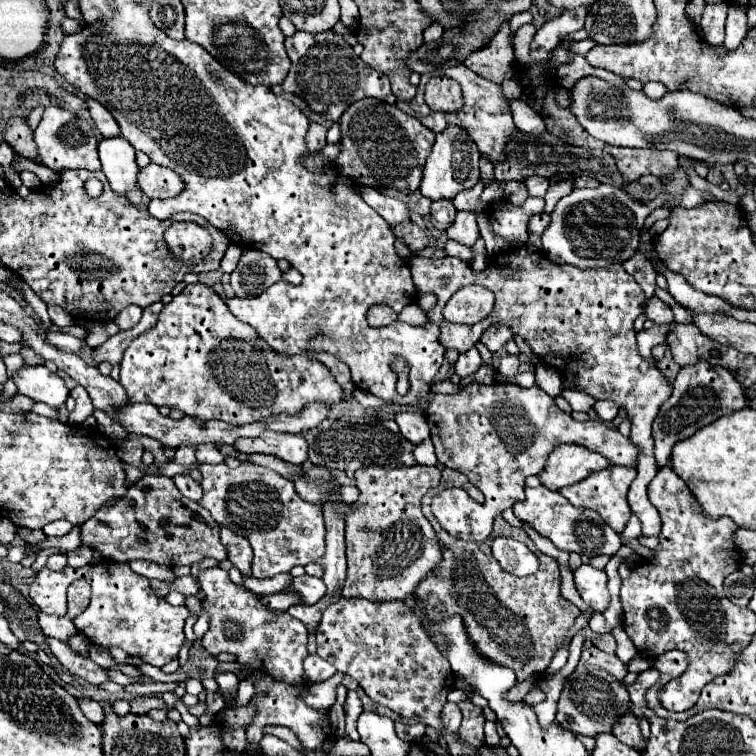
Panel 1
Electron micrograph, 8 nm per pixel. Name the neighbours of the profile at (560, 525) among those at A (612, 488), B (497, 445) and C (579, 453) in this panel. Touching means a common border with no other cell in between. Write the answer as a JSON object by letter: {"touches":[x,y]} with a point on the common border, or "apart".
{"A":{"touches":[590,509]},"B":{"touches":[522,500]},"C":{"touches":[550,489]}}

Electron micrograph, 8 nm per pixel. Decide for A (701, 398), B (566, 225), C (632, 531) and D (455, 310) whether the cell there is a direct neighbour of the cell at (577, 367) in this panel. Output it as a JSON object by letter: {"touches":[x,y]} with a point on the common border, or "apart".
{"A":{"touches":[652,424]},"B":{"touches":[577,265]},"C":{"touches":[639,520]},"D":{"touches":[457,291]}}

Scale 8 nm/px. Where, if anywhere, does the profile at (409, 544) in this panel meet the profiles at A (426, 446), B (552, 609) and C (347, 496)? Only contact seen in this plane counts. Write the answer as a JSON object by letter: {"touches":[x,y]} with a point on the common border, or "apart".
{"A":{"touches":[425,465]},"B":{"touches":[432,568]},"C":{"touches":[358,494]}}

